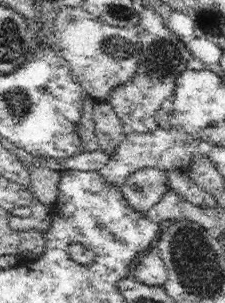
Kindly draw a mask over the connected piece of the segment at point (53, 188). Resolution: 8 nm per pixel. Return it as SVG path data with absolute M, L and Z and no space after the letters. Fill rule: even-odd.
M27 162L25 169L30 174L33 194L41 204L53 207L60 193L61 172L47 166L36 166L33 162Z

